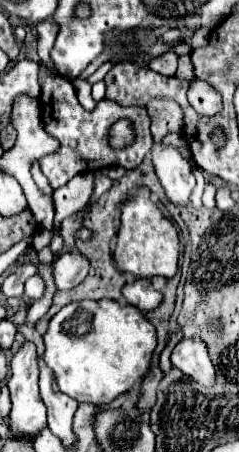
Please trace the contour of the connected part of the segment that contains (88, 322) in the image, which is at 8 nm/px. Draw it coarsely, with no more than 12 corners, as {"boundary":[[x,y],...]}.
{"boundary":[[83,299],[53,315],[43,361],[79,403],[111,403],[149,371],[155,327]]}

